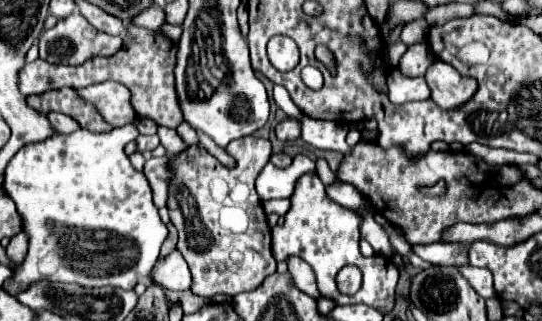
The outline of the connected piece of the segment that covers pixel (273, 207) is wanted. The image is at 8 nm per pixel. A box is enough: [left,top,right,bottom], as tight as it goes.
[264,199,290,215]

